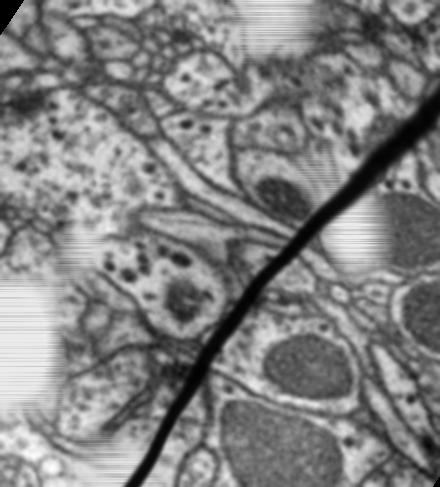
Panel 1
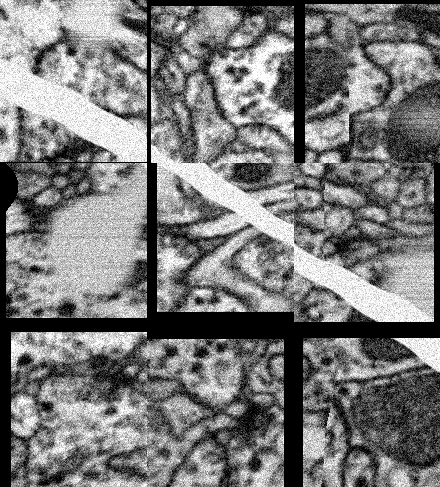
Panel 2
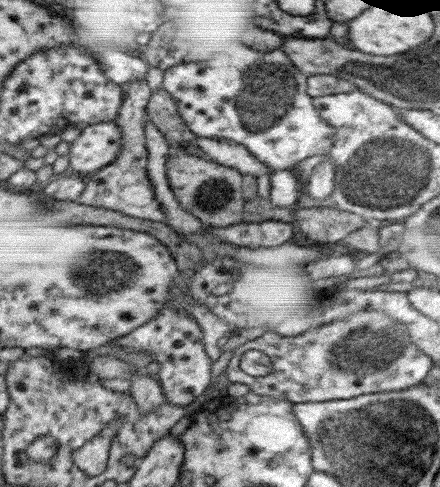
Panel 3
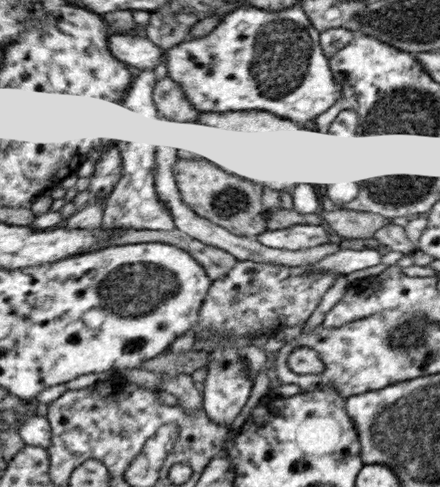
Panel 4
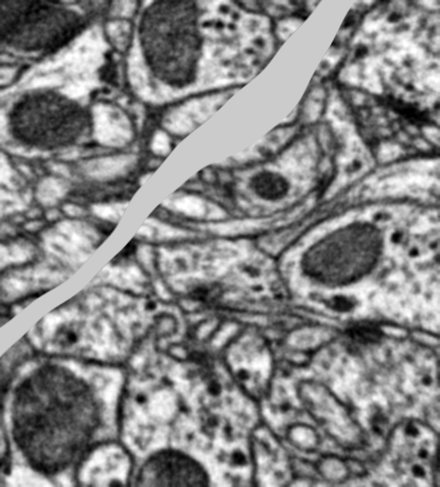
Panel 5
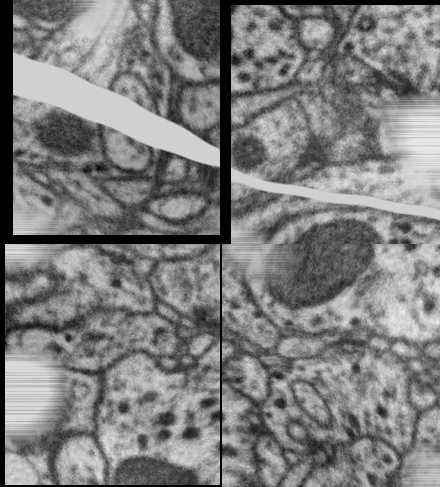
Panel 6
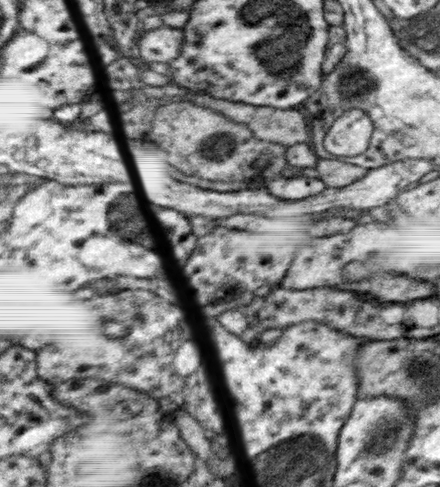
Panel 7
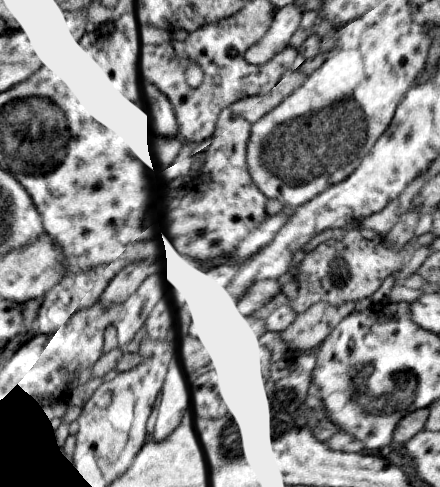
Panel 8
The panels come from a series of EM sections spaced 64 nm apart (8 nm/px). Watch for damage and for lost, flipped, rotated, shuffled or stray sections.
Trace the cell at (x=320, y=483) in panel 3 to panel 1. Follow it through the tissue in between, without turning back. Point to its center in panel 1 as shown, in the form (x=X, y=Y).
(x=200, y=472)

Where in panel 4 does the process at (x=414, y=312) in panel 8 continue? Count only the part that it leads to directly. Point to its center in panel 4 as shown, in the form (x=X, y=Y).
(x=139, y=53)

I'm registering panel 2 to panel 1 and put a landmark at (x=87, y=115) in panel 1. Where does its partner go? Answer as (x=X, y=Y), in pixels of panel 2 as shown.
(x=38, y=244)

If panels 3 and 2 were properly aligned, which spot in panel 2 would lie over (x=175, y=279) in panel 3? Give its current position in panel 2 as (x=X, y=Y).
(x=204, y=266)

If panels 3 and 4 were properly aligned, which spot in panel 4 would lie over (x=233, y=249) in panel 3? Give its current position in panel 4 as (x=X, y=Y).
(x=265, y=251)

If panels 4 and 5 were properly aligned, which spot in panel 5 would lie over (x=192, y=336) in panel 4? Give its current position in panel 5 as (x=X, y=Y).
(x=289, y=300)

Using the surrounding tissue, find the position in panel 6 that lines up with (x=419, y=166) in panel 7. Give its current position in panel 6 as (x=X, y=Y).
(x=46, y=165)

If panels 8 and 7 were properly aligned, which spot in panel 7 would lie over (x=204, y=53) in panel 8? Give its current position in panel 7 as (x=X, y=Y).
(x=161, y=364)

